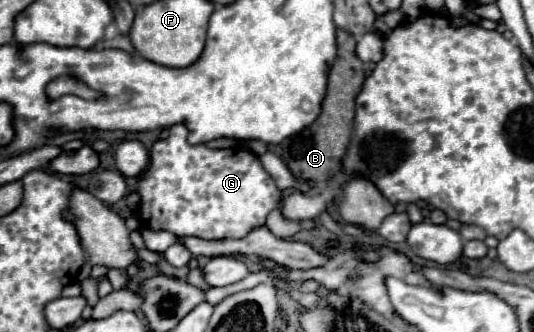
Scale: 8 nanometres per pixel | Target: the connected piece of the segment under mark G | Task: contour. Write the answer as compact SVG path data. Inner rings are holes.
M184 124L170 128L170 136L158 140L150 150L150 164L146 172L138 178L140 194L140 218L148 230L168 230L178 238L196 236L206 240L222 238L244 238L258 222L266 222L266 216L280 202L280 190L274 180L262 168L256 154L242 148L228 150L210 150L204 144L192 146L186 140L188 130Z

